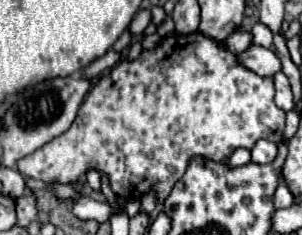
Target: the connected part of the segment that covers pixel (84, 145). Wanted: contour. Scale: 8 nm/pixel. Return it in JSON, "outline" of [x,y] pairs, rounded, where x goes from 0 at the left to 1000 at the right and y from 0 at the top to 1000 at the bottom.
{"outline":[[[576,140],[543,157],[510,217],[470,217],[470,234],[444,268],[404,260],[358,328],[338,328],[285,404],[232,549],[139,617],[93,668],[73,668],[60,685],[60,728],[146,779],[225,779],[272,762],[272,745],[298,711],[318,711],[364,753],[371,813],[391,838],[444,847],[510,804],[523,830],[523,864],[536,864],[563,830],[576,779],[616,736],[642,668],[682,668],[695,685],[735,694],[788,626],[834,634],[854,591],[927,609],[940,506],[947,481],[907,438],[901,328],[861,328],[808,294],[801,277],[788,277],[781,234],[748,217],[735,183],[702,174],[669,140],[603,157]]]}

